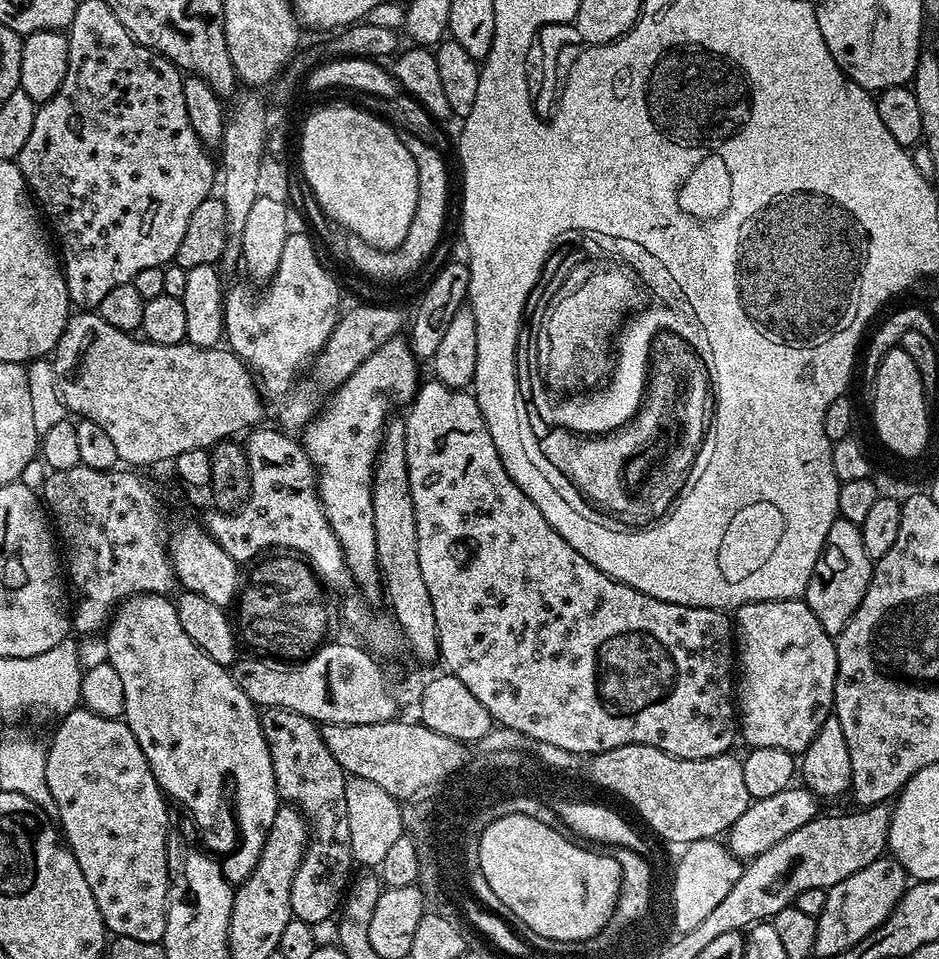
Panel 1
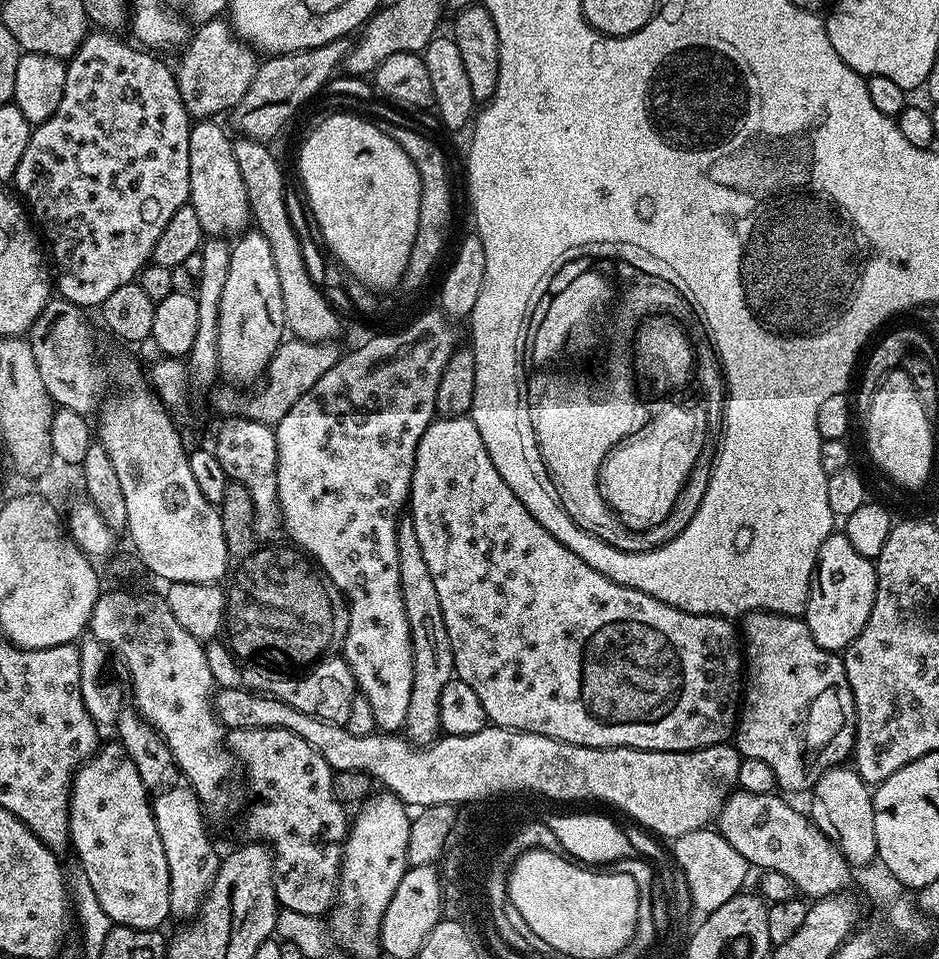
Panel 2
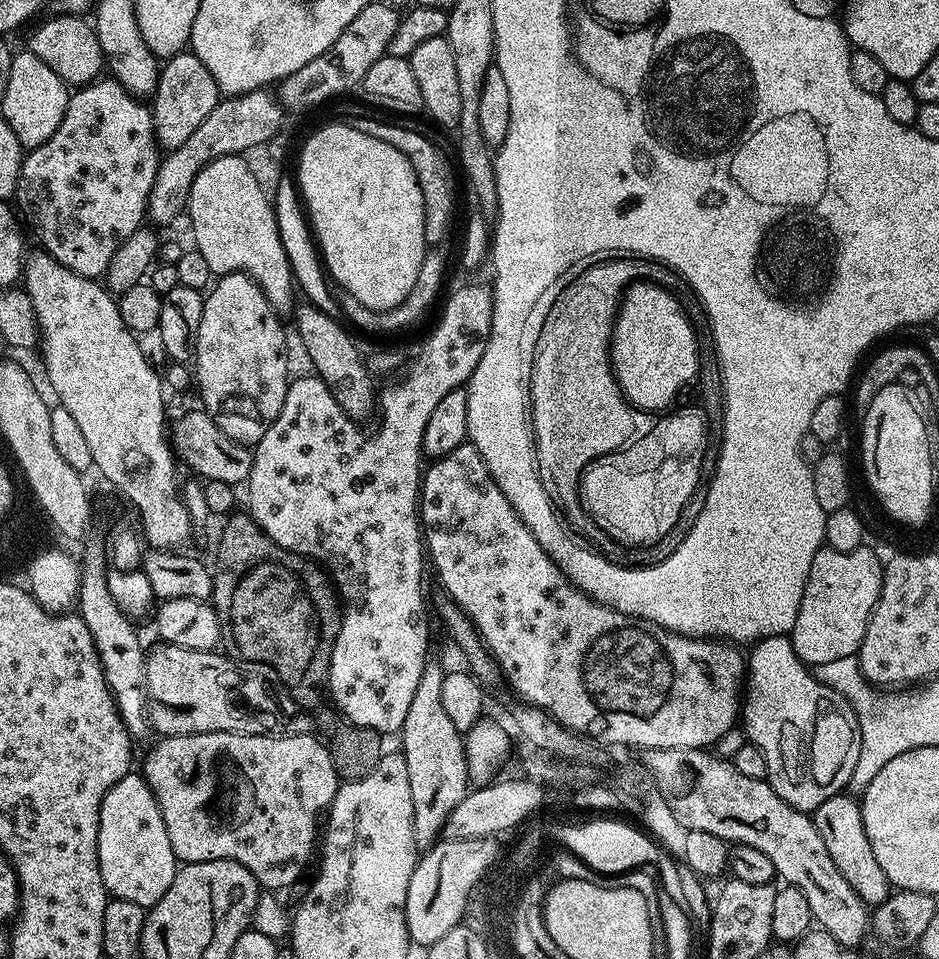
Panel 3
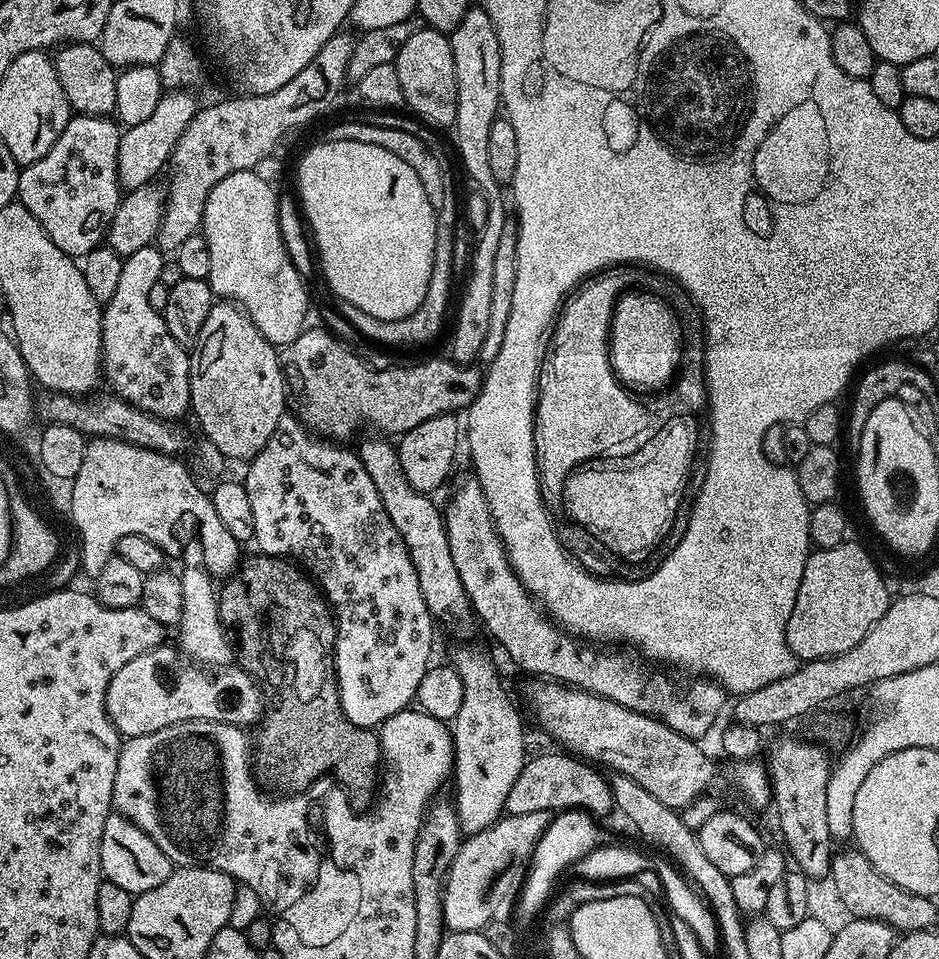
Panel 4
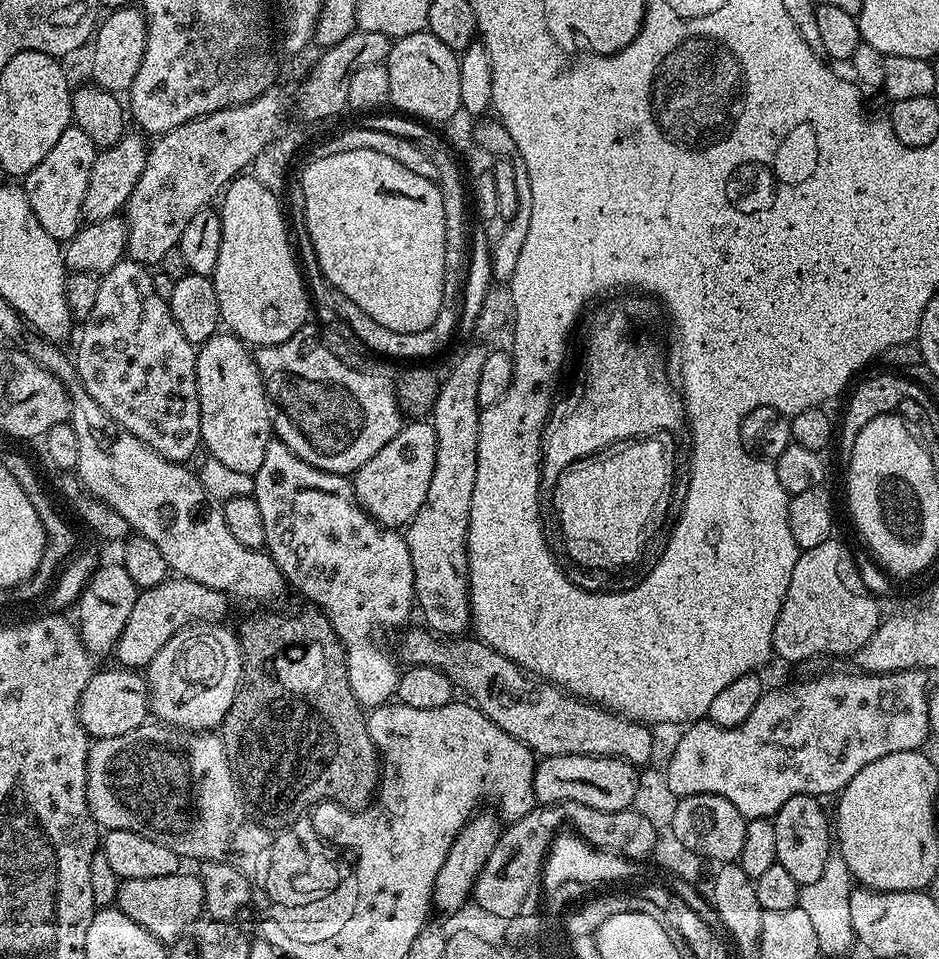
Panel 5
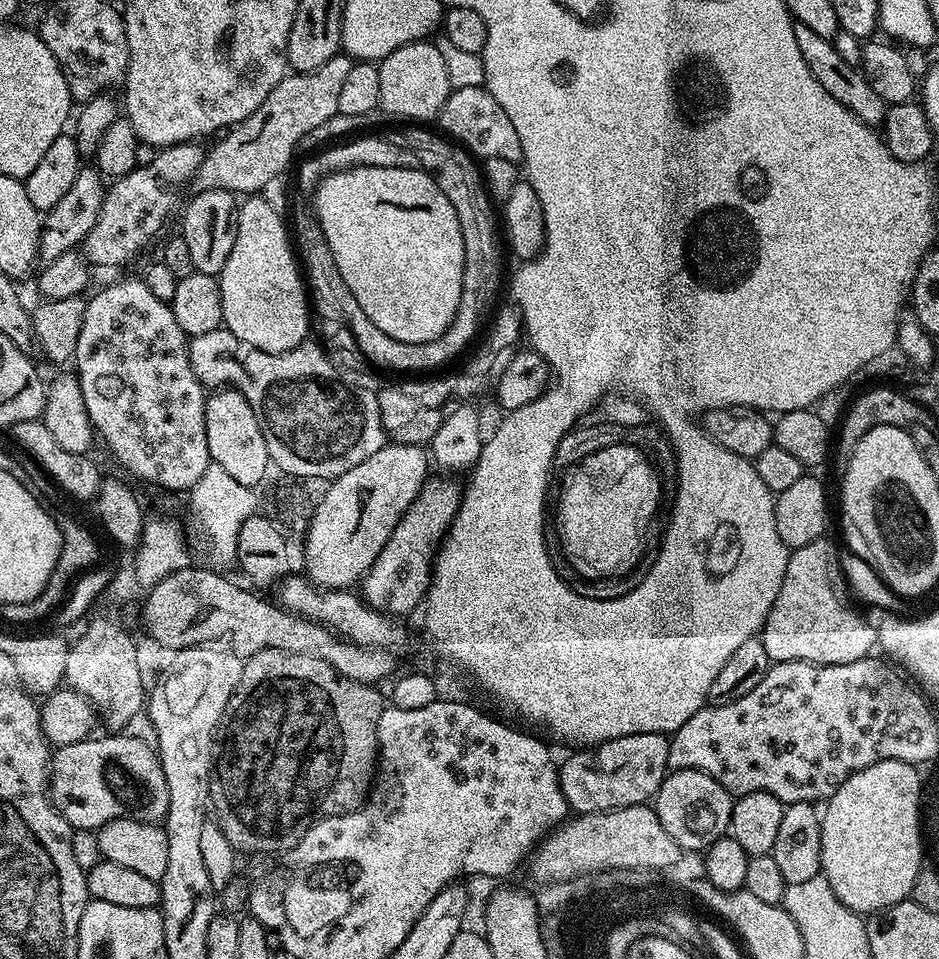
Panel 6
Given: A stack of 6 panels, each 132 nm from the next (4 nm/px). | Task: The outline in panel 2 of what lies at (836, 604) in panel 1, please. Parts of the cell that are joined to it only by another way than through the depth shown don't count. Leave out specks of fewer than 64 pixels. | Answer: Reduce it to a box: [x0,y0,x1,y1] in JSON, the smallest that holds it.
[802,530,875,653]

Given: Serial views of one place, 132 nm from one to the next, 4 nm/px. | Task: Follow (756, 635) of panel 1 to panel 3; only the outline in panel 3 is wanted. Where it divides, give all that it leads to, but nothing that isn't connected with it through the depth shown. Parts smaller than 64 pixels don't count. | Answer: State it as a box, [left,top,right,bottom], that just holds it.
[742,636,860,814]

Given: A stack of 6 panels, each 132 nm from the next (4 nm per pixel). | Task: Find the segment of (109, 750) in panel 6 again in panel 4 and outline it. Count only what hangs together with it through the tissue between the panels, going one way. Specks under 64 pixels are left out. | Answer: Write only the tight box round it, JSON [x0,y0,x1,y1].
[112,720,310,914]

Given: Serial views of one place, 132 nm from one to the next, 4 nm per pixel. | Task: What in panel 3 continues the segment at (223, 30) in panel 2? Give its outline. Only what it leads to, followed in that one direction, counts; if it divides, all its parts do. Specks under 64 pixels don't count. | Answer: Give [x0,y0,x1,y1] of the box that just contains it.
[150,50,221,150]

